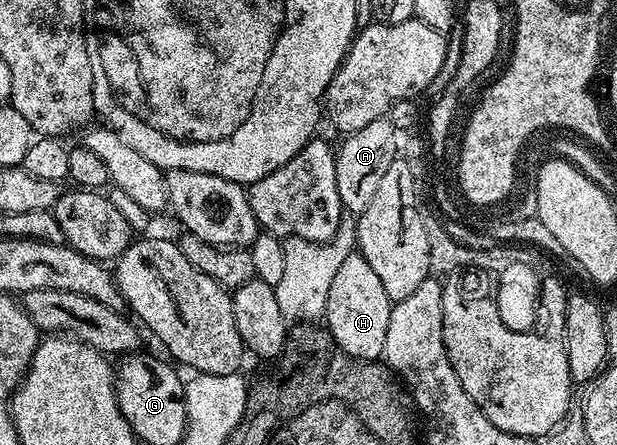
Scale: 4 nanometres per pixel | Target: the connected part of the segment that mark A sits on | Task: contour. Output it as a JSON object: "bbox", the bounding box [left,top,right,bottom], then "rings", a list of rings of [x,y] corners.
{"bbox":[335,118,398,214],"rings":[[[381,118],[370,122],[370,126],[362,126],[362,130],[349,132],[335,149],[336,177],[338,178],[338,198],[344,203],[349,213],[359,214],[374,198],[386,169],[398,155],[398,133],[391,119]]]}

